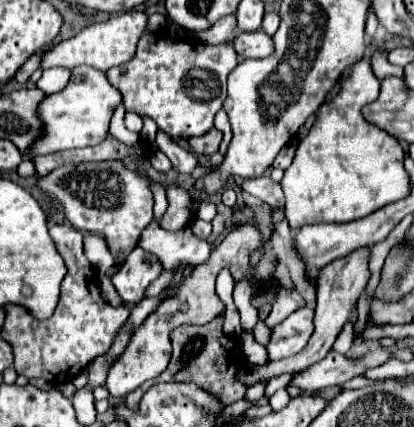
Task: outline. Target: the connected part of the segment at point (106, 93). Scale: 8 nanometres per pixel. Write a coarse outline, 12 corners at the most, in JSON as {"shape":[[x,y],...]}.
{"shape":[[74,67],[40,103],[32,155],[98,145],[122,95]]}

